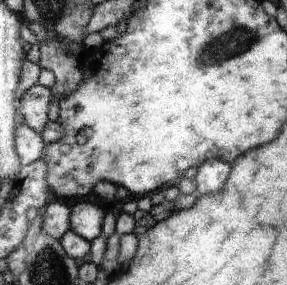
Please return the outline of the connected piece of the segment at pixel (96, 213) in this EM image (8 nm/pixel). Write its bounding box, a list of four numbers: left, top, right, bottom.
[69,199,106,241]

